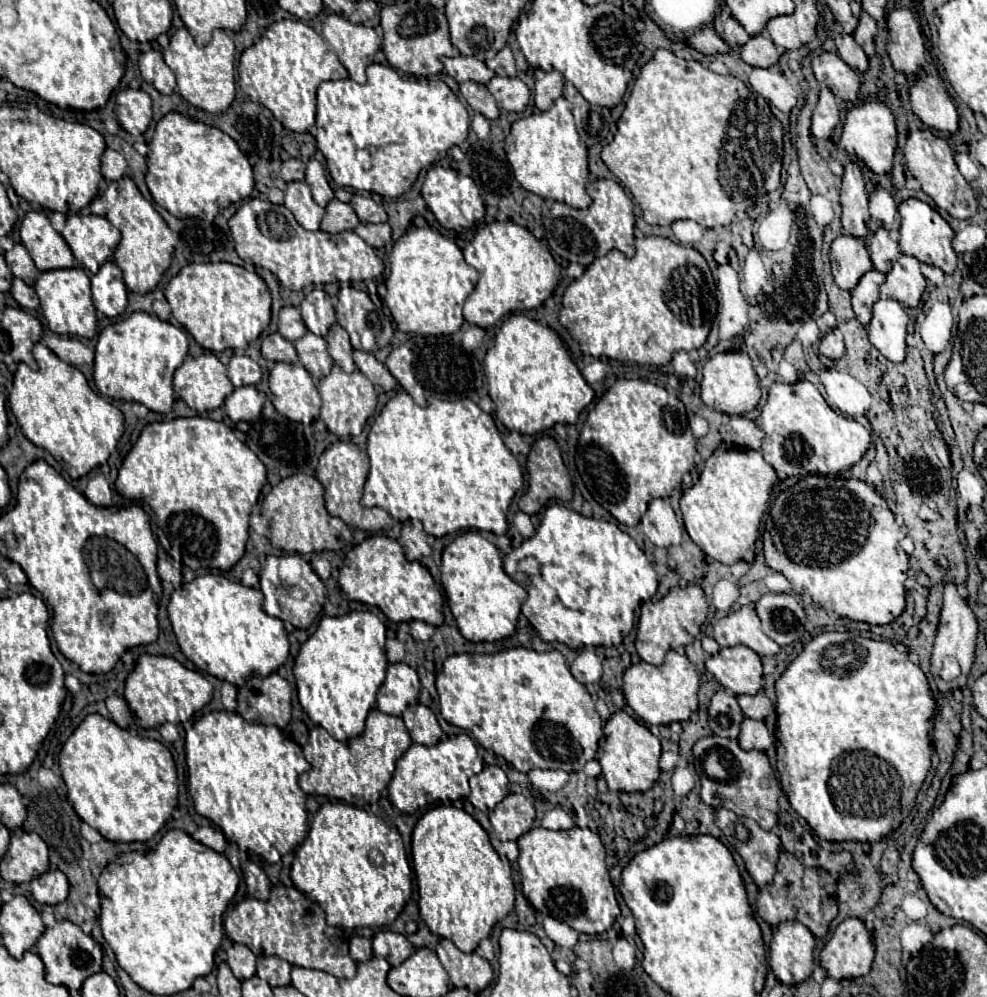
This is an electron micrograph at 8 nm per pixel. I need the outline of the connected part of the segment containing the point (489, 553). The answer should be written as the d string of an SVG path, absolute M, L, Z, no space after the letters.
M463 532L443 550L441 584L457 626L467 640L495 642L515 632L517 616L527 600L527 592L505 574L497 546L479 532Z

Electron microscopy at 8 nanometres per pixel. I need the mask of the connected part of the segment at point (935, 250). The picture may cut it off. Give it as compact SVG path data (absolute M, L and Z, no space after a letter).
M909 198L899 206L899 214L901 214L901 228L899 228L899 248L901 248L901 252L917 258L919 262L937 266L945 274L953 274L955 266L957 266L957 254L951 248L951 240L953 240L955 232L939 216L939 212L933 210L929 204L921 202L921 200Z

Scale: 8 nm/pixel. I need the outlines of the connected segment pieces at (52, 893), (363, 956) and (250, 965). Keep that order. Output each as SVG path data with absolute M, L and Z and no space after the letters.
M49 870L31 882L31 894L41 904L59 904L67 898L69 882L61 870Z
M353 936L351 942L349 942L349 952L351 952L351 958L355 962L365 962L373 956L373 950L371 950L371 940L363 938L363 936Z
M233 944L227 950L227 964L233 970L233 976L237 980L247 980L255 976L255 966L257 966L257 956L243 944Z

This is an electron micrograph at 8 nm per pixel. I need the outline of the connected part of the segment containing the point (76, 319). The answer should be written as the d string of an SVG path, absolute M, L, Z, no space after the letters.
M59 268L41 272L35 282L35 292L41 300L43 316L47 318L49 330L55 334L71 334L81 338L93 338L97 334L97 316L91 302L89 276L83 268Z

